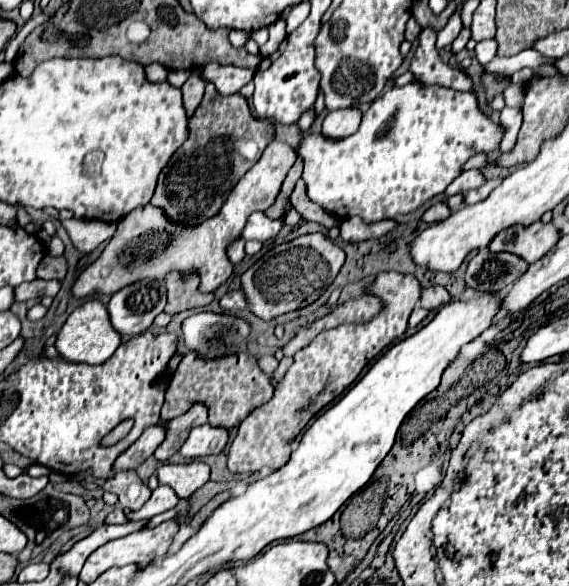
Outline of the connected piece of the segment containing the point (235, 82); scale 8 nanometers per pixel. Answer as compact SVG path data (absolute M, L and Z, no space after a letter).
M204 64L200 66L202 80L216 86L222 94L236 94L244 84L248 84L254 76L254 70L244 70L236 66L222 66L222 64Z

